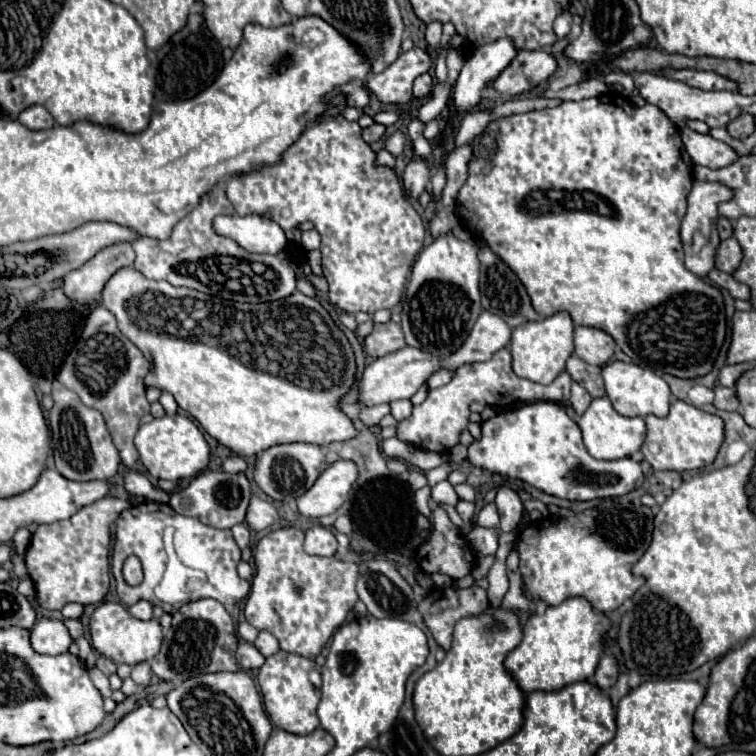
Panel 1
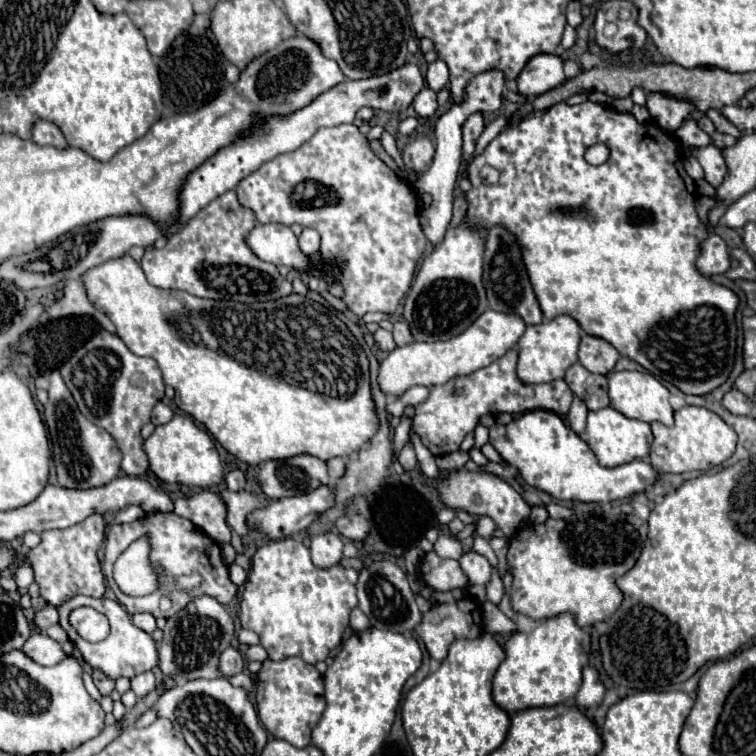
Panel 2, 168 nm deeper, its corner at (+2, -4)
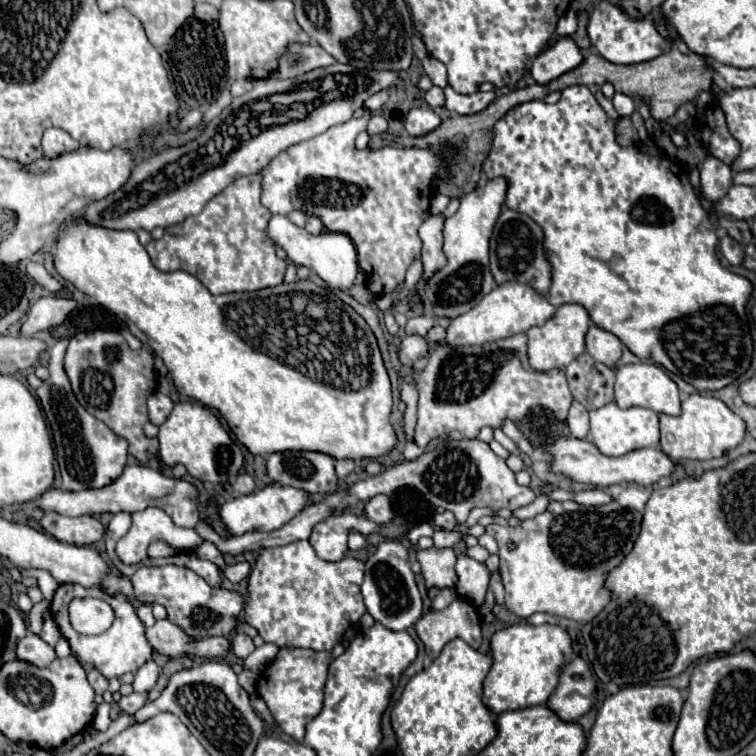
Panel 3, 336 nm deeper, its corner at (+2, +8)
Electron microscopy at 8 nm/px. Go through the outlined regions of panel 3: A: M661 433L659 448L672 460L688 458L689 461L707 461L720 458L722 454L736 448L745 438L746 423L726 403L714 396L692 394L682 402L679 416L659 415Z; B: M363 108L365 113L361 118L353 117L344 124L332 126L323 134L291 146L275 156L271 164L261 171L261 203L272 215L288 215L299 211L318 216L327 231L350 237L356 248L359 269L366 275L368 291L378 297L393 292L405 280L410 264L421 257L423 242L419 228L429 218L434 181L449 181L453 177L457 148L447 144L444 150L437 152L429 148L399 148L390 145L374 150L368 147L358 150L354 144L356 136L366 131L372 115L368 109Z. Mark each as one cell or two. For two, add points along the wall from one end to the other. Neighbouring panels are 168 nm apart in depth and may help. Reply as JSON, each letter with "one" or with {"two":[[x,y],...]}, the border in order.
{"A":"one","B":"one"}

